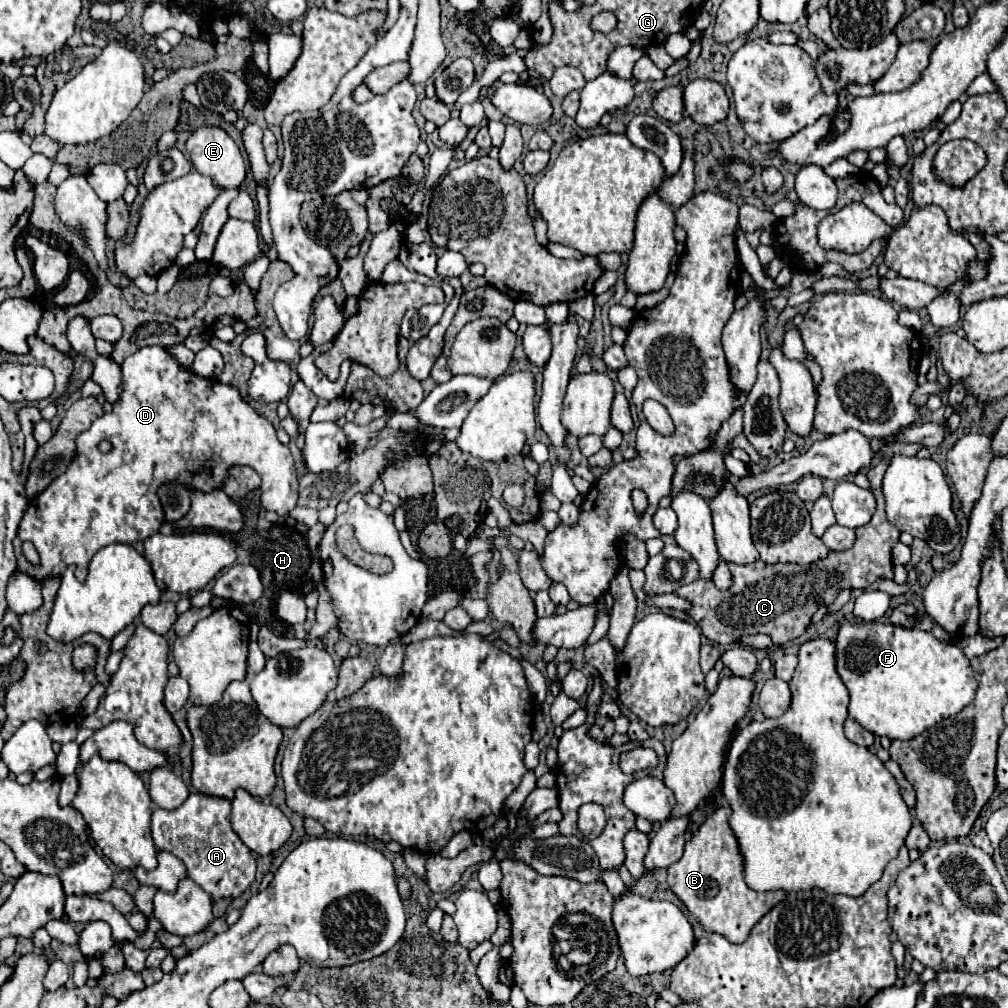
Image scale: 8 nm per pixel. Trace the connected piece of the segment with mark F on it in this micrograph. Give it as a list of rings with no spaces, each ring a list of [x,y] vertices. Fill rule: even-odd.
[[[848,618],[844,624],[840,624],[834,646],[838,676],[850,692],[850,718],[876,736],[888,736],[890,740],[910,740],[922,734],[926,728],[932,728],[934,724],[960,712],[974,700],[978,690],[970,658],[956,644],[940,642],[930,632],[910,630],[878,620],[864,622]]]

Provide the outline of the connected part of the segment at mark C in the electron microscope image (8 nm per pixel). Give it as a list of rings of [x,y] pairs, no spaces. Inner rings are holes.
[[[886,444],[882,460],[868,468],[868,480],[876,496],[878,508],[868,524],[856,530],[856,544],[846,552],[830,552],[824,560],[798,566],[798,564],[766,564],[762,560],[738,566],[728,564],[732,572],[732,586],[728,590],[716,588],[712,580],[696,580],[688,586],[678,588],[674,594],[690,600],[690,612],[686,612],[702,630],[702,634],[720,646],[740,642],[748,634],[768,634],[774,644],[786,644],[806,632],[812,616],[822,604],[834,602],[838,592],[844,588],[868,588],[878,578],[892,578],[892,546],[898,542],[900,530],[894,528],[884,514],[882,476],[892,456],[914,456],[920,450],[918,444]]]

